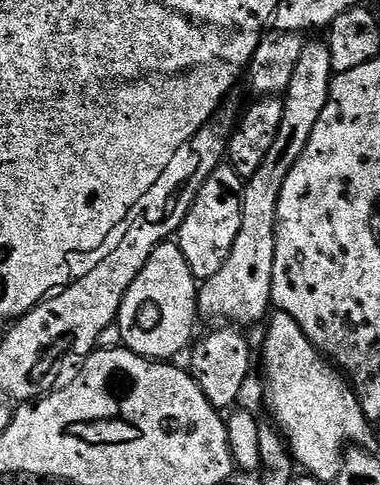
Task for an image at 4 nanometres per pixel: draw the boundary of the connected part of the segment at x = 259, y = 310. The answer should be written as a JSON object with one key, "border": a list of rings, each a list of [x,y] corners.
{"border":[[[306,42],[299,53],[295,73],[291,73],[291,81],[283,93],[285,108],[279,134],[276,135],[263,165],[259,165],[259,170],[255,172],[255,177],[244,180],[240,194],[239,237],[235,237],[235,245],[231,245],[231,253],[223,269],[219,269],[215,277],[204,280],[197,292],[197,313],[202,320],[221,319],[217,321],[245,325],[241,323],[257,323],[261,318],[262,322],[270,314],[279,193],[283,189],[283,181],[287,181],[287,173],[295,169],[295,161],[299,161],[299,157],[303,157],[303,149],[307,149],[311,132],[315,130],[315,124],[323,114],[323,105],[327,105],[329,100],[334,74],[328,42]]]}

